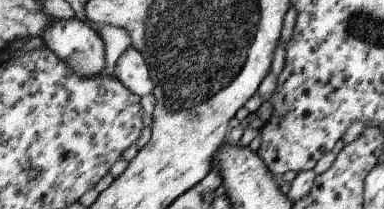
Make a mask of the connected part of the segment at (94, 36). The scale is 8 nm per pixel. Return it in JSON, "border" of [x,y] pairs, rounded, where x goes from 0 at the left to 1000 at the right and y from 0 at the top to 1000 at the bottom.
{"border":[[[146,91],[109,158],[120,225],[214,368],[250,368],[276,321],[268,187],[227,105]]]}

